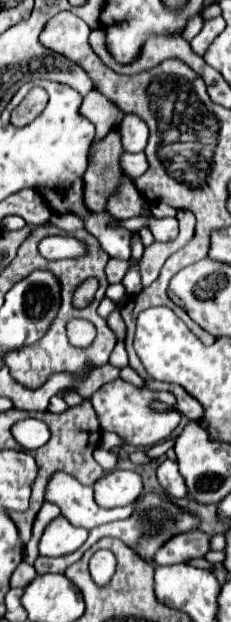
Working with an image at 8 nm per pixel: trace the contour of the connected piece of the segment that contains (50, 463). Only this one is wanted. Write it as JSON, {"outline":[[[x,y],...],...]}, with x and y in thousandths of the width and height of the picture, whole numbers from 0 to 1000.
{"outline":[[[359,640],[359,646],[342,653],[299,654],[281,662],[264,666],[229,666],[229,662],[169,662],[169,669],[134,669],[134,672],[169,672],[186,675],[212,691],[221,691],[221,704],[195,717],[160,720],[160,723],[126,723],[126,730],[152,736],[160,743],[160,768],[143,775],[143,810],[126,810],[126,830],[117,836],[74,836],[74,849],[82,849],[82,862],[91,868],[117,875],[126,865],[134,865],[134,846],[143,846],[143,836],[186,810],[186,794],[195,794],[195,778],[203,778],[203,768],[247,759],[247,756],[273,756],[273,759],[299,759],[307,765],[325,765],[351,778],[377,778],[377,781],[403,781],[403,775],[420,775],[446,762],[446,752],[411,743],[403,736],[403,727],[429,714],[429,669],[411,666],[411,656],[394,653],[394,643],[385,640]]]}

